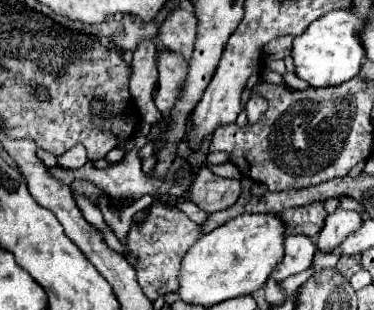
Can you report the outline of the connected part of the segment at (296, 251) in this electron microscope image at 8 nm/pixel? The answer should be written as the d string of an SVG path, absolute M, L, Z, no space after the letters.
M286 236L284 238L284 258L272 272L274 280L282 282L292 274L298 274L298 272L310 268L312 260L314 260L314 254L316 254L316 246L310 238L306 238L306 236Z

